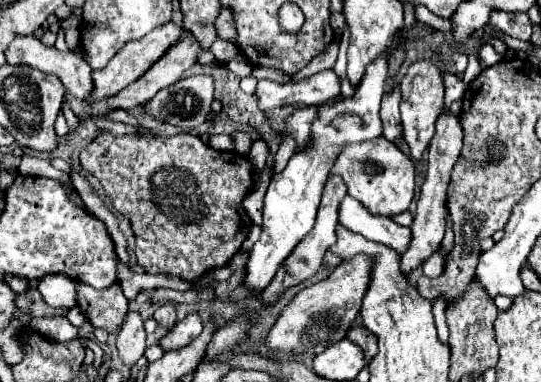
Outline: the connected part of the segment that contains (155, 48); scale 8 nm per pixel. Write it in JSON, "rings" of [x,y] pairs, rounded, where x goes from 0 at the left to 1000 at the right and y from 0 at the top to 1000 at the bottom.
{"rings":[[[309,60],[301,71],[290,71],[283,86],[253,102],[253,107],[238,107],[190,181],[179,181],[168,191],[172,202],[172,238],[165,243],[165,254],[157,259],[161,270],[176,270],[176,264],[190,264],[201,254],[213,254],[220,238],[227,238],[231,228],[238,228],[242,217],[250,217],[257,202],[268,196],[268,186],[290,160],[298,154],[298,144],[305,144],[305,134],[312,128],[312,118],[320,118],[331,97],[338,92],[338,76],[323,71],[320,60]]]}

